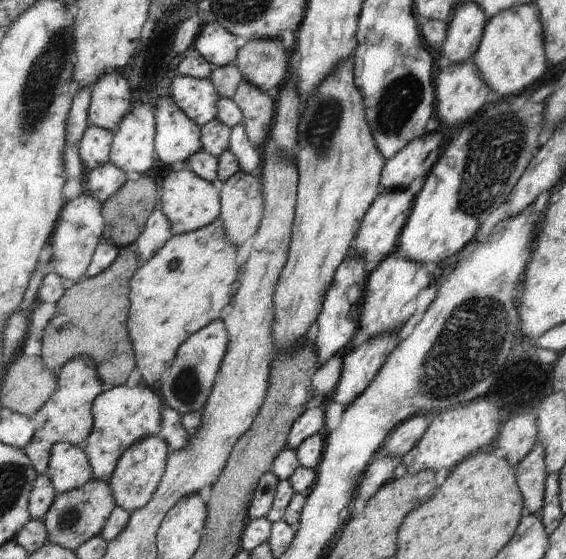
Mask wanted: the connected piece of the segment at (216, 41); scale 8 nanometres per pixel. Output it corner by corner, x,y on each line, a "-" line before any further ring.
215,20
202,27
194,46
211,64
224,67
237,59
241,45
237,35

